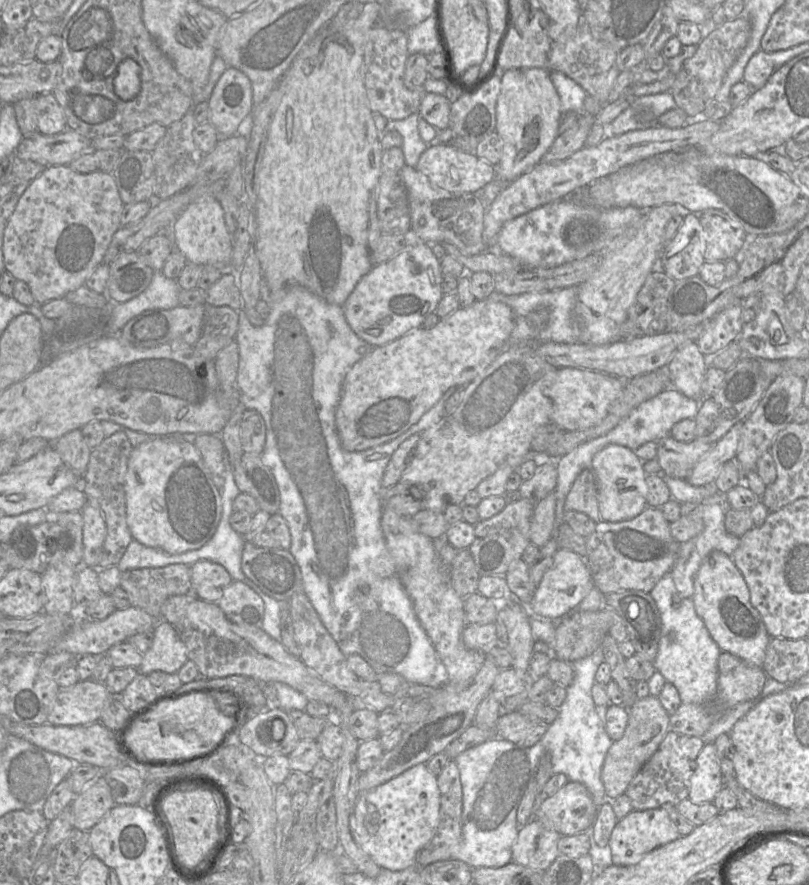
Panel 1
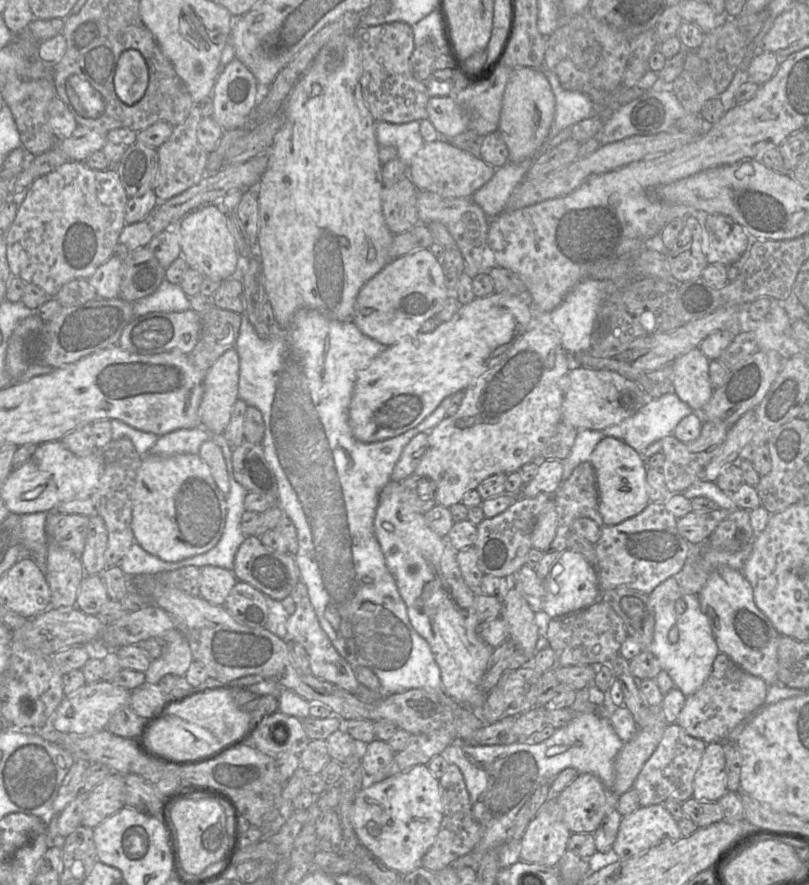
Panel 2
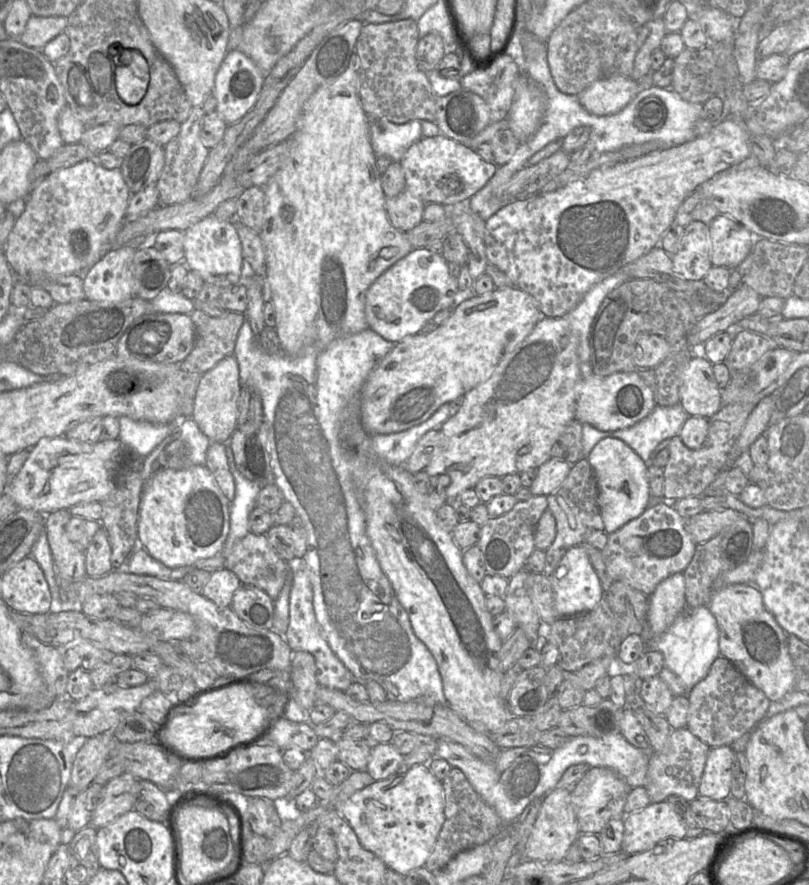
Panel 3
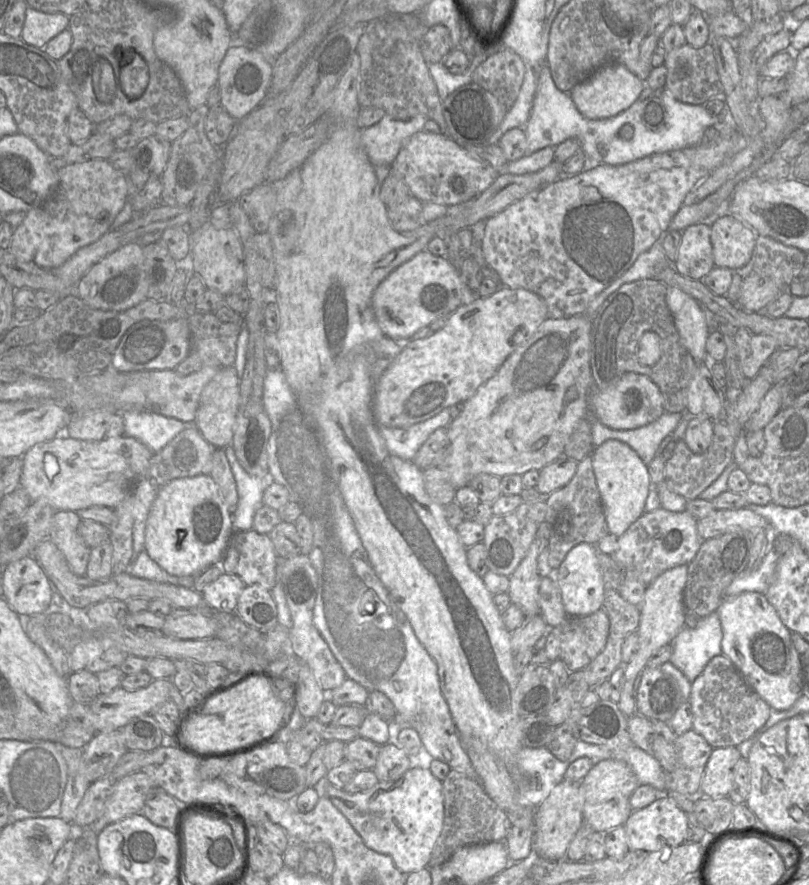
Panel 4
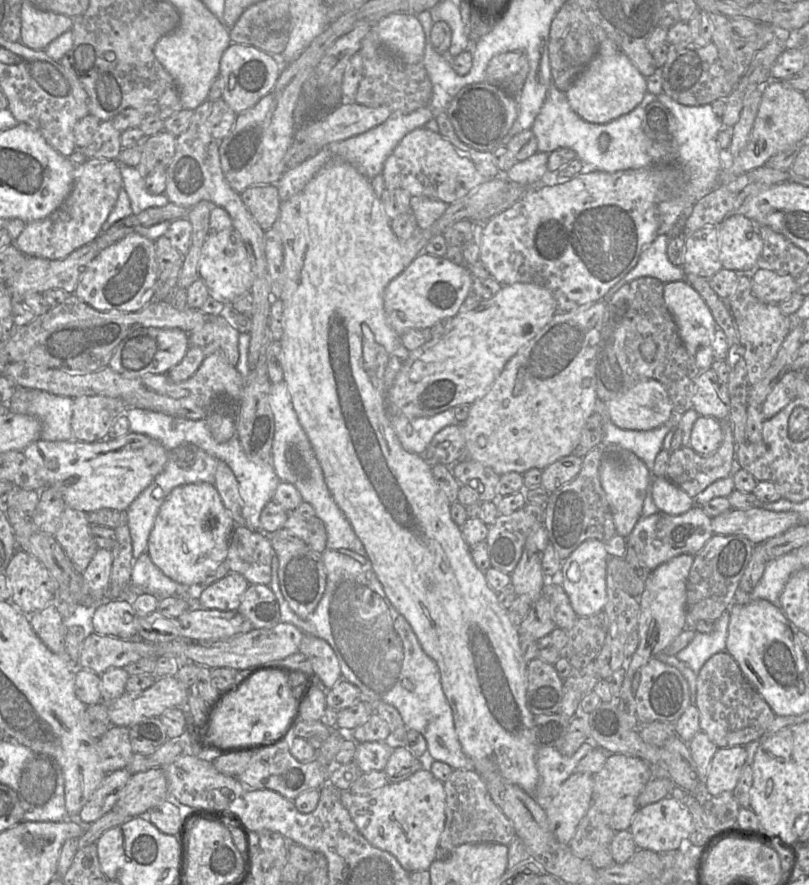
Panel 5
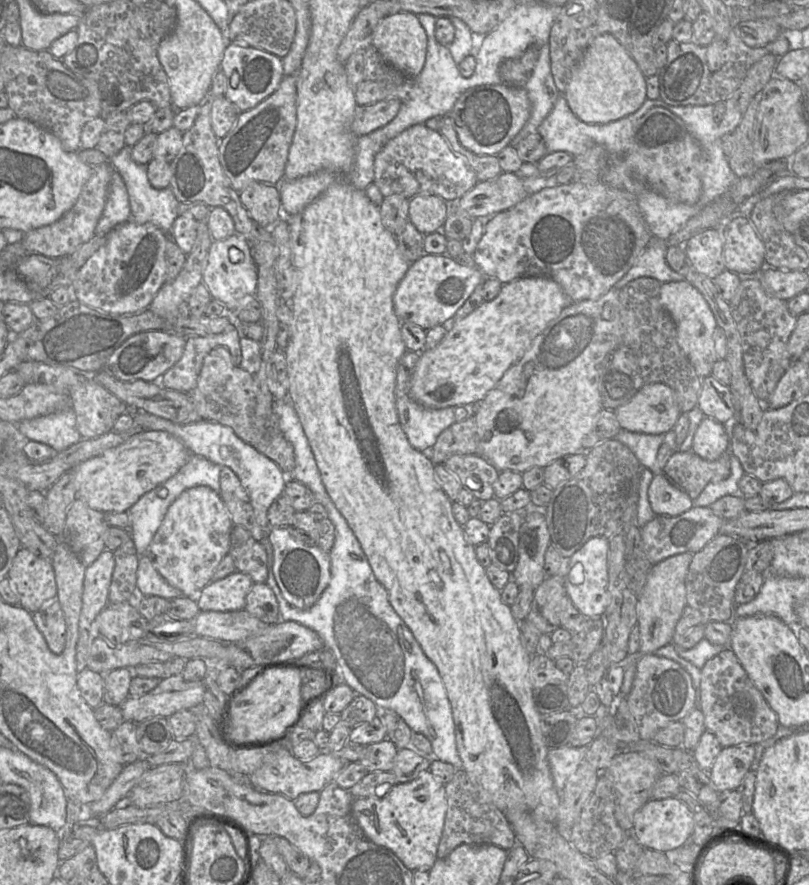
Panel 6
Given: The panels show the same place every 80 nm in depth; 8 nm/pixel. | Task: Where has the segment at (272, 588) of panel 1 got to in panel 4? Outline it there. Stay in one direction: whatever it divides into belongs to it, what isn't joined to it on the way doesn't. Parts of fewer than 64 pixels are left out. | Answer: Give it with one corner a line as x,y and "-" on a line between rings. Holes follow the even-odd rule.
251,529
233,532
220,566
223,572
237,575
246,586
259,584
271,591
276,582
276,561
277,553
269,536

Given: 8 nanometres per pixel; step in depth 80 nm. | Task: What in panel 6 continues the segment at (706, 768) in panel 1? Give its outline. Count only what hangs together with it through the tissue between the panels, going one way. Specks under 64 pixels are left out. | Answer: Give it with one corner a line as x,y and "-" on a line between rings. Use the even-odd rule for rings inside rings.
753,744
722,747
707,771
715,788
718,791
736,790
749,771
754,757

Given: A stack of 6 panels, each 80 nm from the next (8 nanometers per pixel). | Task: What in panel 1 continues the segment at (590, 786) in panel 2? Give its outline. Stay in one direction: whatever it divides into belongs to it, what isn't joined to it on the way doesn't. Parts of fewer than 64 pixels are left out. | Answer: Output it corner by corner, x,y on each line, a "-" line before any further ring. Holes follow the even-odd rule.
568,781
554,794
539,802
534,818
562,835
589,832
598,807
580,782

